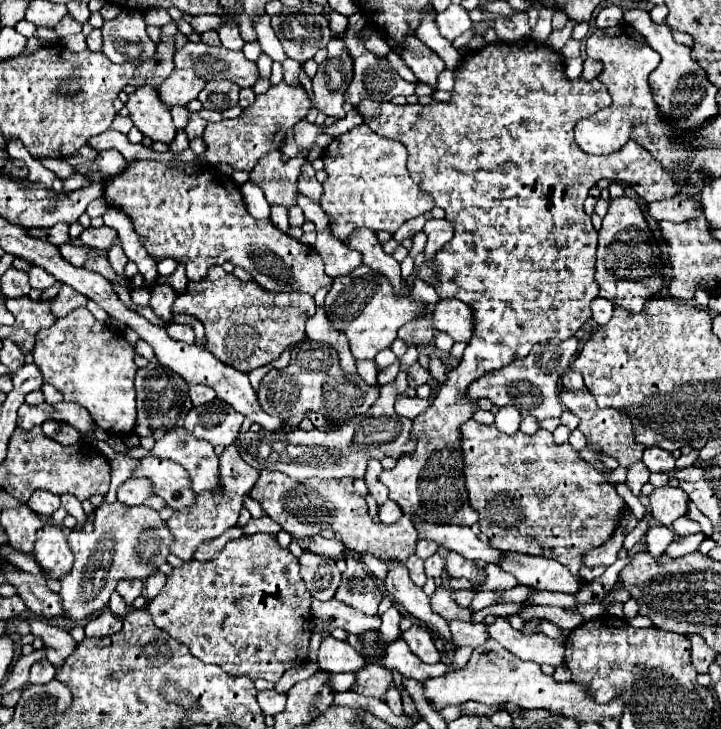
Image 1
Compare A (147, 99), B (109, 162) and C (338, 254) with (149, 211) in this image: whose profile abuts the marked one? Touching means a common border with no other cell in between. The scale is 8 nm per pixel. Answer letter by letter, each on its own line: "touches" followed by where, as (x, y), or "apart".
A: apart
B: touches (117, 174)
C: touches (322, 263)

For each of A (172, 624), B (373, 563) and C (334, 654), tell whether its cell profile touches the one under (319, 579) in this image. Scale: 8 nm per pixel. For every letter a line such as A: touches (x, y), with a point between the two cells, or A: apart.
A: touches (302, 577)
B: apart
C: apart

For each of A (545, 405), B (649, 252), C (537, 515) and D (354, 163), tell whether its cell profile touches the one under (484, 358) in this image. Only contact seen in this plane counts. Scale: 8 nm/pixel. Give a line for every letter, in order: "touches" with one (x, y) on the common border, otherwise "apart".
A: touches (513, 360)
B: touches (595, 264)
C: touches (463, 470)
D: touches (406, 161)

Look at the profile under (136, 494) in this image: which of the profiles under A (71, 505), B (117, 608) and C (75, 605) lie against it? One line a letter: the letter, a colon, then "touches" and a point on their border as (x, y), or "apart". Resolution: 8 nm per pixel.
A: apart
B: apart
C: touches (129, 504)

